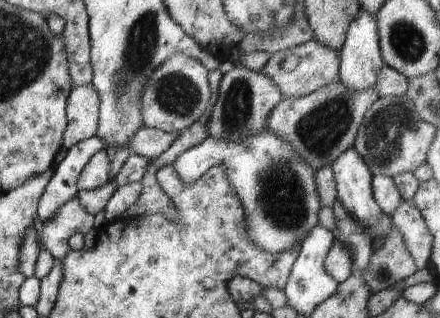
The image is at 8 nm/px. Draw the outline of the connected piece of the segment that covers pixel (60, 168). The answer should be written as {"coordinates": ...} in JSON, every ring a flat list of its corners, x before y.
{"coordinates":[[99,137,80,141,61,154,55,164,54,173,40,197,38,215,42,223,53,221,55,213,65,203,73,201,78,195,78,179,83,168,93,154,105,150,105,141]]}

